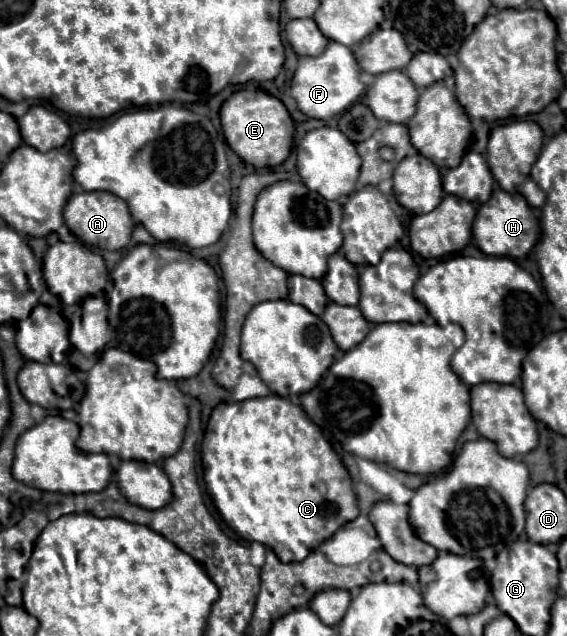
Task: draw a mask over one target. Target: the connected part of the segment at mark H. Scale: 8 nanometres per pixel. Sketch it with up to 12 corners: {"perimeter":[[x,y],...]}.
{"perimeter":[[494,189],[472,235],[486,255],[528,257],[540,225],[520,193]]}

